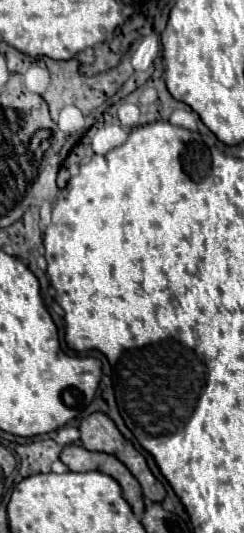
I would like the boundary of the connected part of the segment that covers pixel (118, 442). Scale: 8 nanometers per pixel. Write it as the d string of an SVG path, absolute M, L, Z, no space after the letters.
M95 412L87 416L81 422L79 430L81 430L81 442L87 450L113 454L133 472L133 476L139 480L143 488L145 498L153 502L161 502L165 498L165 488L149 470L145 456L117 430L115 422L107 414Z

